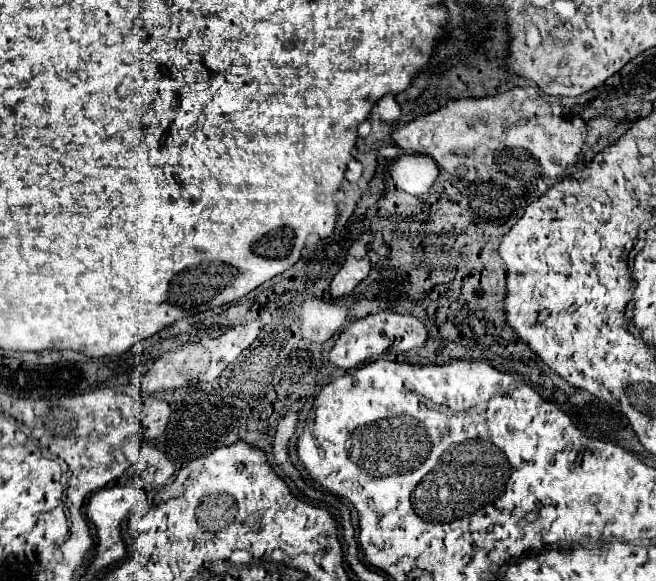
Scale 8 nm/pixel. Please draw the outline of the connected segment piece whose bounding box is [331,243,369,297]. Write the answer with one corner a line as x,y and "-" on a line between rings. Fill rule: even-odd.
355,243
349,251
349,257
341,271
331,281
331,297
347,295
359,285
369,273
369,257
365,255
365,249
361,243

